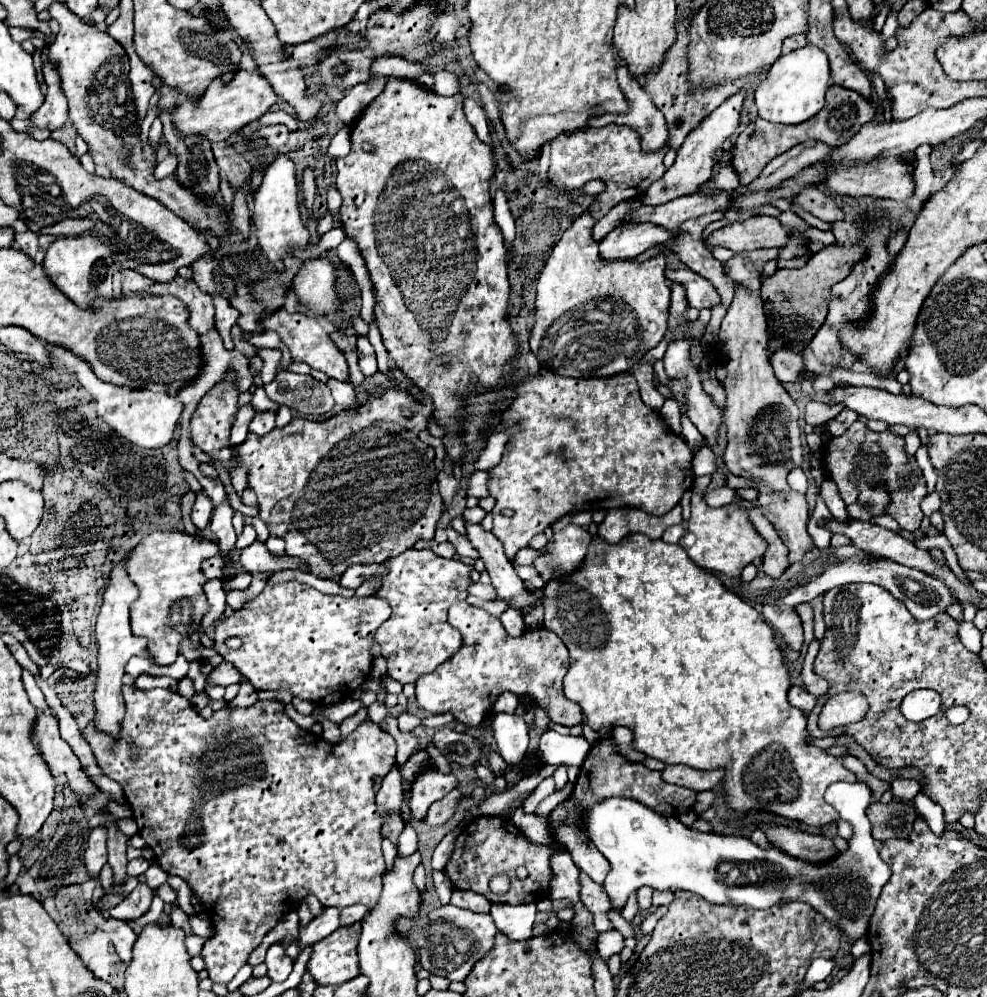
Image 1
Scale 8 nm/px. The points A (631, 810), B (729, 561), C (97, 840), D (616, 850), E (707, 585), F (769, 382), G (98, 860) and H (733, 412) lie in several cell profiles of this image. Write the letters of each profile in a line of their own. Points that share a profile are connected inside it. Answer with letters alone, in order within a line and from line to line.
A D
B
C G
E
F H

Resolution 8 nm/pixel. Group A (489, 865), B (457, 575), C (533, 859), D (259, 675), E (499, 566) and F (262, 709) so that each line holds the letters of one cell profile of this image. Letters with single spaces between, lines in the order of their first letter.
A C
B
D
E
F

